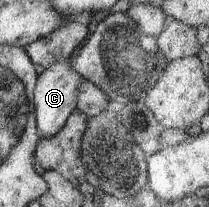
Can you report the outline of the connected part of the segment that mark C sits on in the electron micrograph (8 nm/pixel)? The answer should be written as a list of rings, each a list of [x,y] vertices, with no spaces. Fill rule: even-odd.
[[[72,59],[55,62],[45,67],[42,74],[38,75],[32,100],[40,139],[54,136],[64,128],[67,118],[77,109],[77,92],[83,80],[83,76],[74,68]]]

